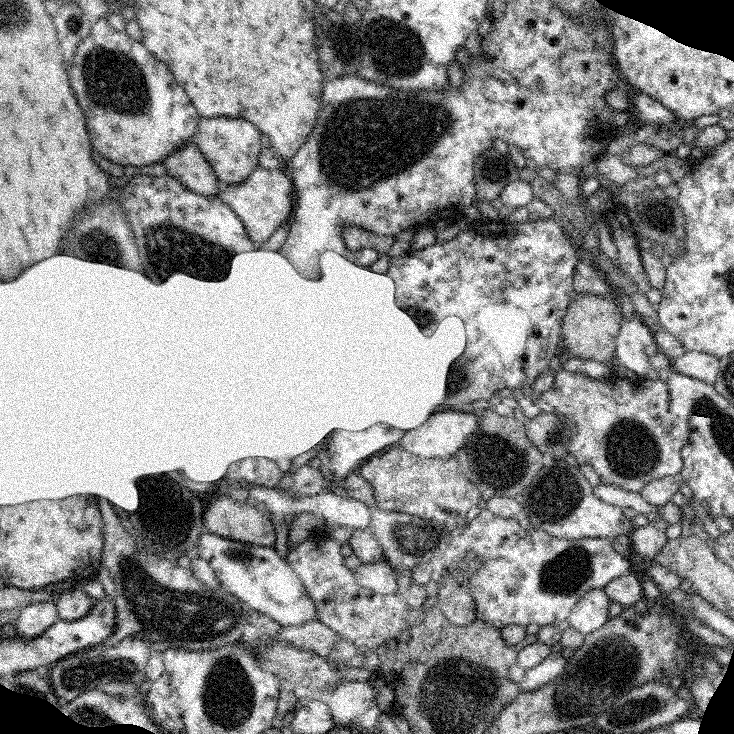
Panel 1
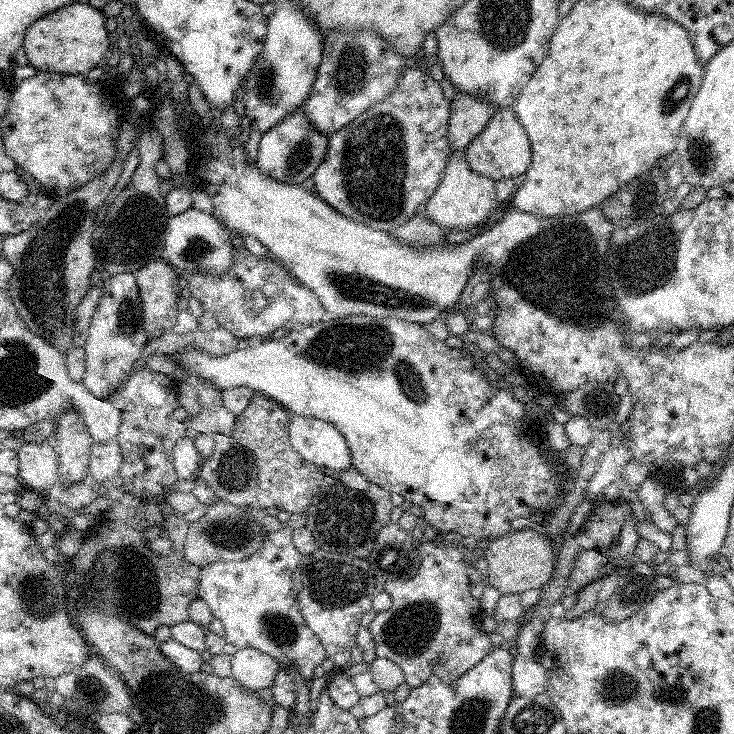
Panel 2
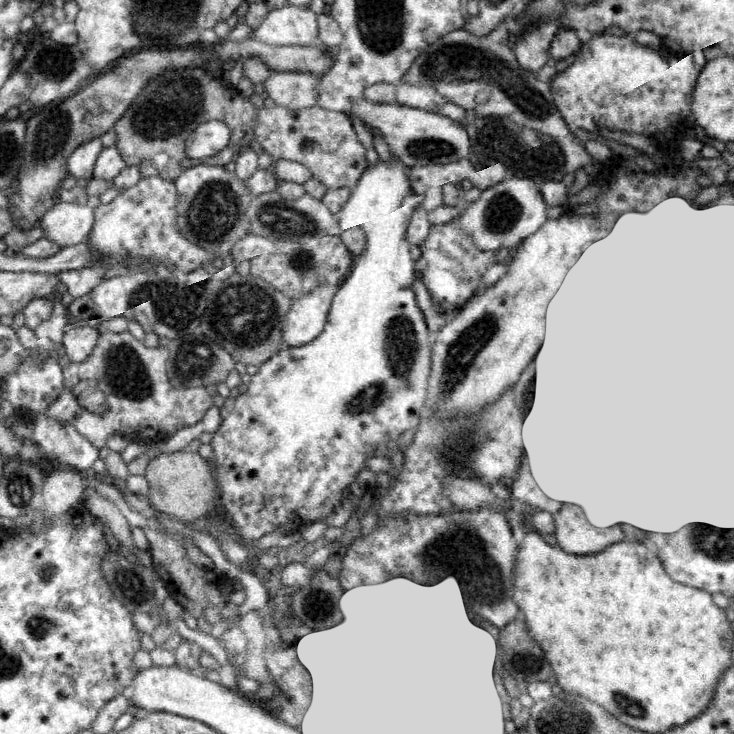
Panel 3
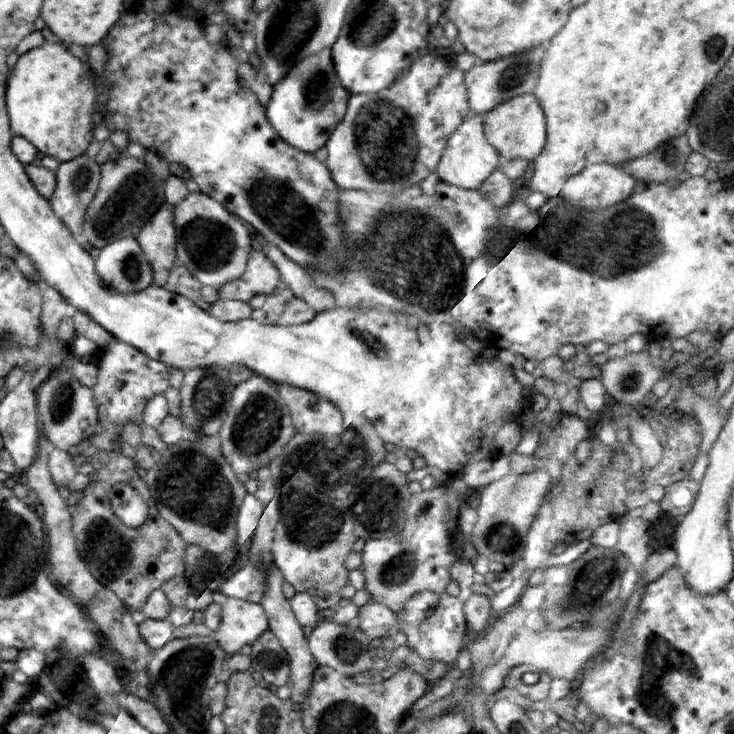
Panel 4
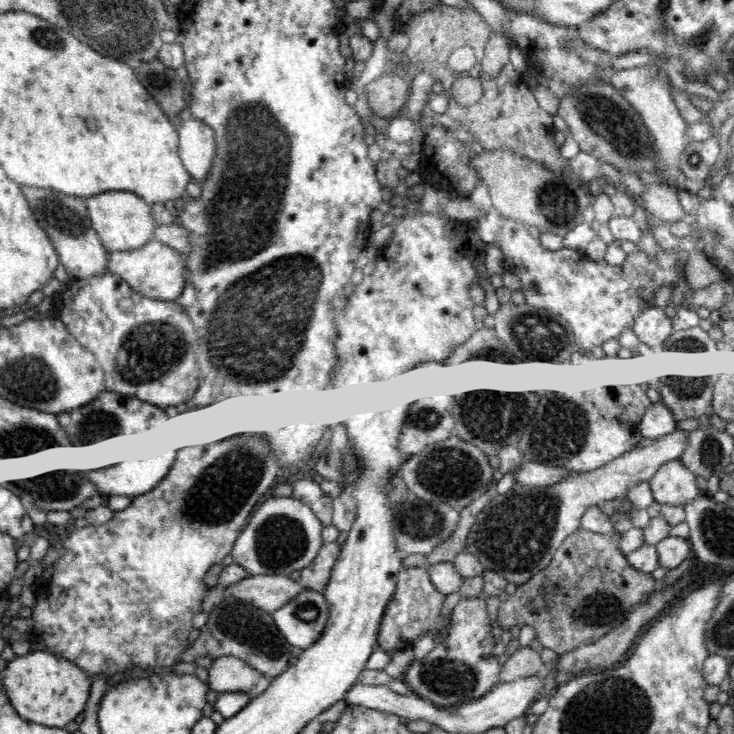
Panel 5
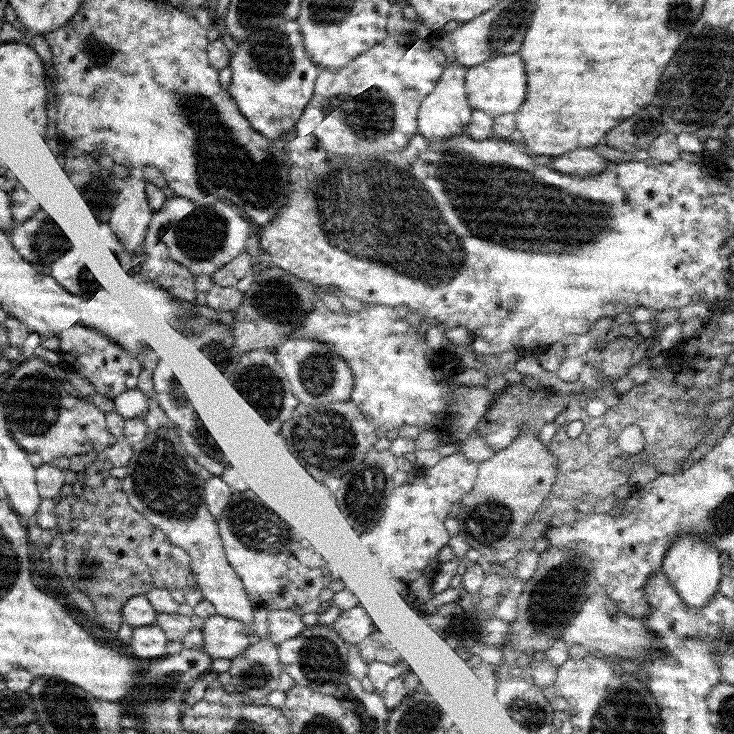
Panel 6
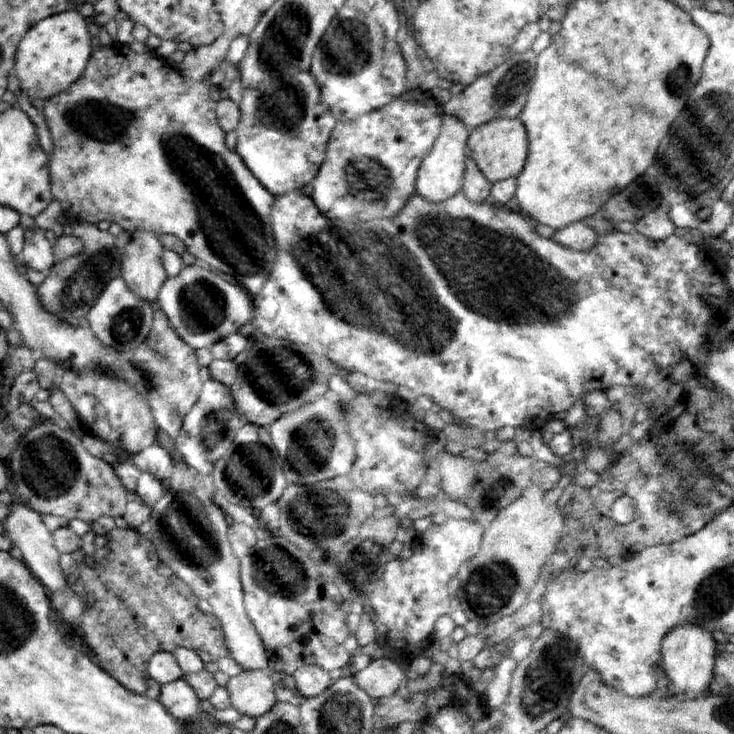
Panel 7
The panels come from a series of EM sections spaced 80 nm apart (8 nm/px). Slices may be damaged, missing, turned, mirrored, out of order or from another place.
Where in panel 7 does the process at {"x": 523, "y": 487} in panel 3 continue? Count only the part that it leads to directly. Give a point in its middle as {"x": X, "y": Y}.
{"x": 442, "y": 175}

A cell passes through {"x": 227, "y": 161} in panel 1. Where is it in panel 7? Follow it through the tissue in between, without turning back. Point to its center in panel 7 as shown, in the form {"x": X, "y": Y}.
{"x": 499, "y": 148}

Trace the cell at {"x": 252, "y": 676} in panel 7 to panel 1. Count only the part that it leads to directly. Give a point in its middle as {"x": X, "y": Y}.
{"x": 590, "y": 612}

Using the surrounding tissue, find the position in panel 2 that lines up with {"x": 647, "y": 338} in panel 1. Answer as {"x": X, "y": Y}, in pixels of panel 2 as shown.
{"x": 529, "y": 620}

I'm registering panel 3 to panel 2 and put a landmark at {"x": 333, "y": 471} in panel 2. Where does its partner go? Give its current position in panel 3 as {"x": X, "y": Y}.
{"x": 273, "y": 329}

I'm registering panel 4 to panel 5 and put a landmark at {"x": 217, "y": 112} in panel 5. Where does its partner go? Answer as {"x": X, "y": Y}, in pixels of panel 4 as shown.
{"x": 638, "y": 205}

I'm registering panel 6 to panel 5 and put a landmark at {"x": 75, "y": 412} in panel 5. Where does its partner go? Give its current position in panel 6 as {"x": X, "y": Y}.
{"x": 297, "y": 47}

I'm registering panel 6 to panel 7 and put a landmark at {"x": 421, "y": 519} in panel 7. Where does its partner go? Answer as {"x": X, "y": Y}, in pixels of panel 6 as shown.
{"x": 421, "y": 446}

